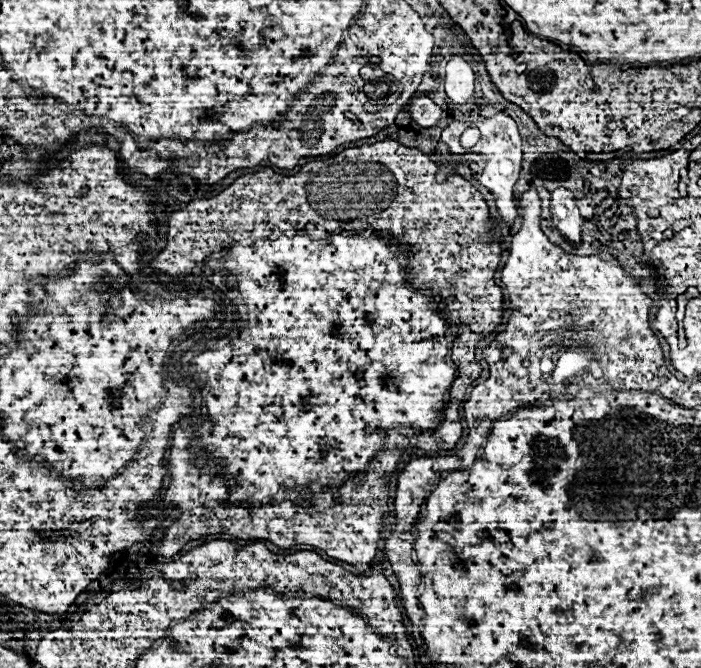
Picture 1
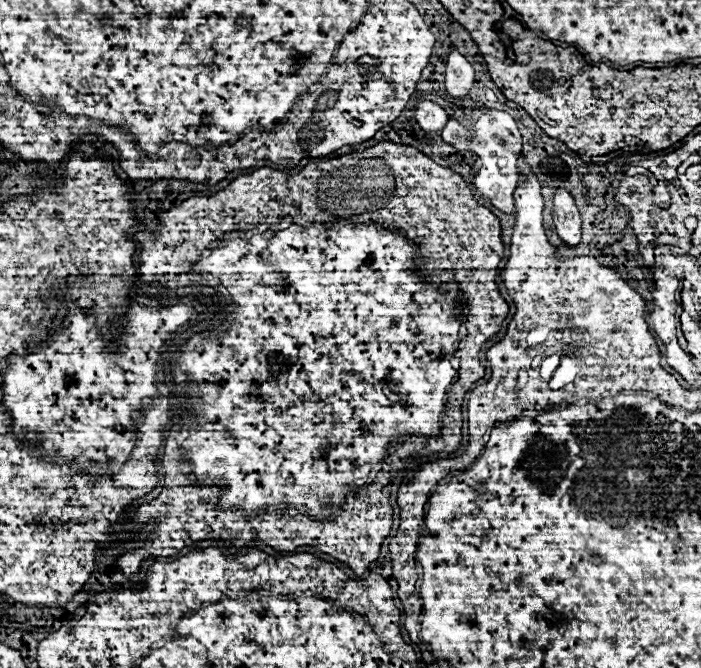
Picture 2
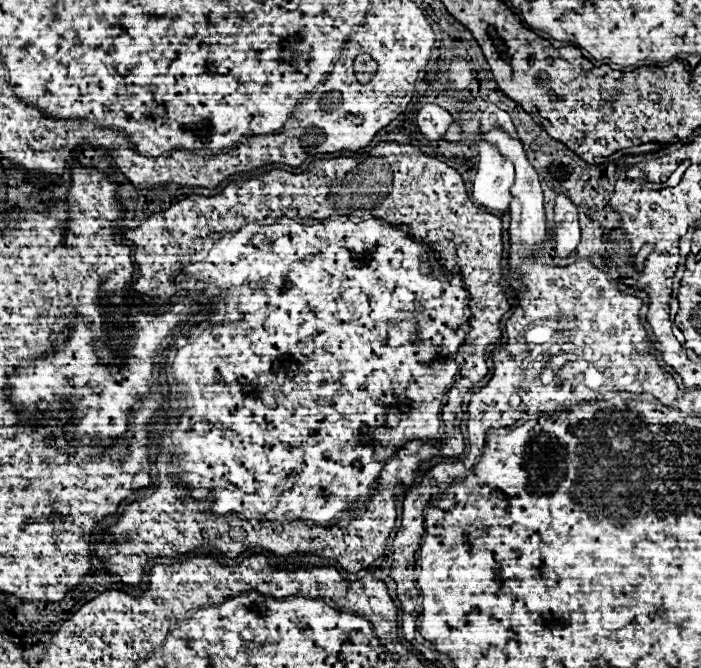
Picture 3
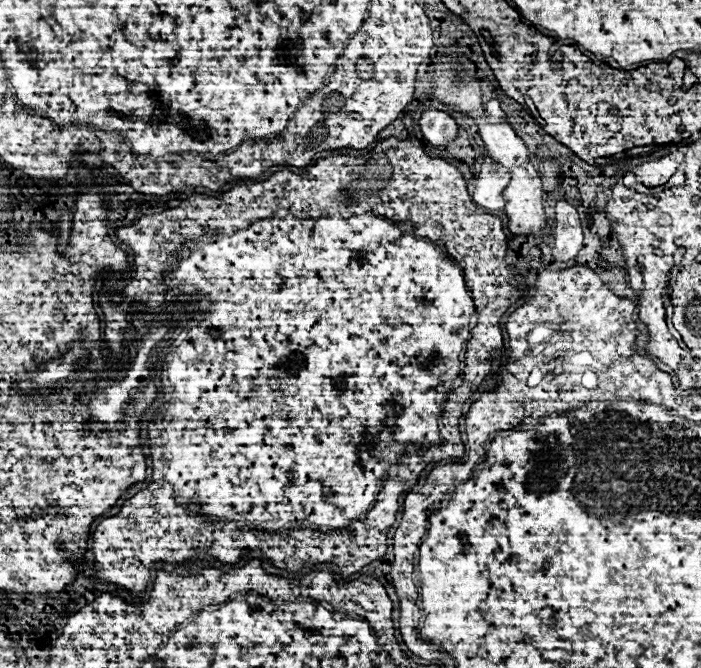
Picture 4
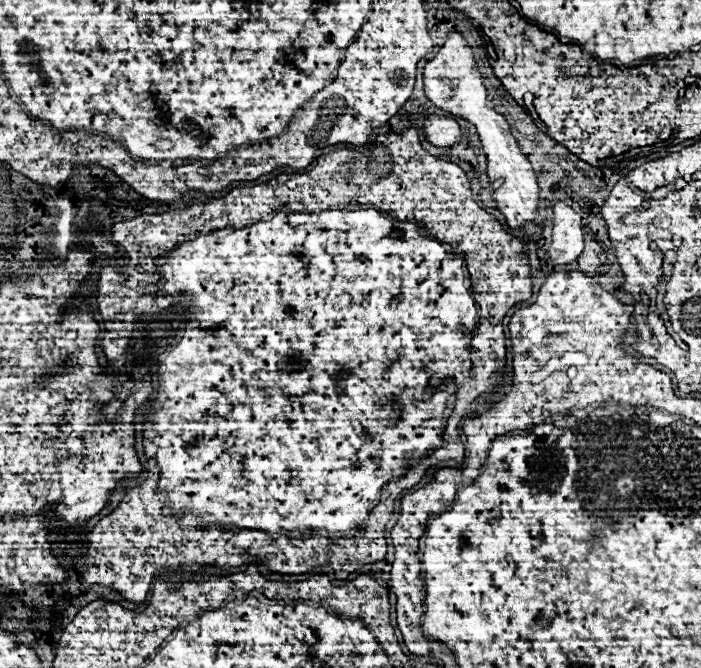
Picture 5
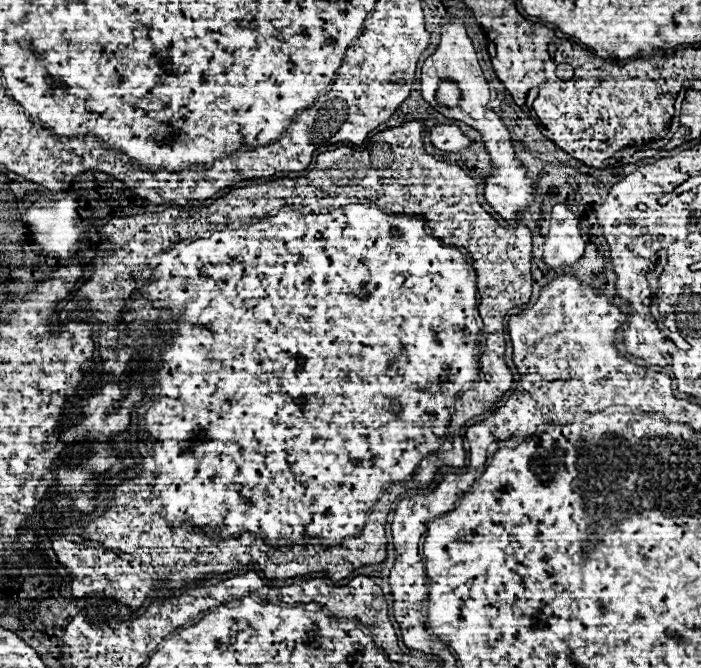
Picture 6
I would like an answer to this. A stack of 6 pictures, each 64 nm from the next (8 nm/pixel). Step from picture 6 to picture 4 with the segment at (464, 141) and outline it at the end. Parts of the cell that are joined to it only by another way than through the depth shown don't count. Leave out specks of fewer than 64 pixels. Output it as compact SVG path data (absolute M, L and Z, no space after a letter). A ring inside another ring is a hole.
M436 108L424 110L418 124L420 124L424 138L432 146L444 146L444 144L452 142L458 134L458 126L456 126L454 118L442 110L436 110Z

